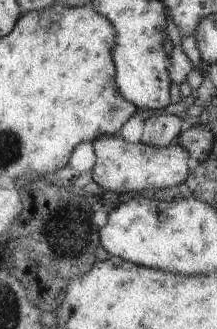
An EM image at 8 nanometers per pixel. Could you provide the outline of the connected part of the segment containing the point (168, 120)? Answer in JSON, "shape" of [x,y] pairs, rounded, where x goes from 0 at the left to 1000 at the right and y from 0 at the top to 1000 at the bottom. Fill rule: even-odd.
{"shape":[[[710,347],[664,368],[645,435],[714,447],[770,447],[862,386],[862,368],[802,347]]]}

